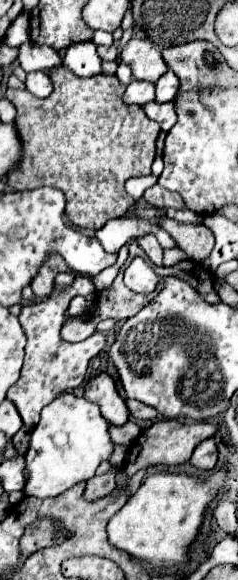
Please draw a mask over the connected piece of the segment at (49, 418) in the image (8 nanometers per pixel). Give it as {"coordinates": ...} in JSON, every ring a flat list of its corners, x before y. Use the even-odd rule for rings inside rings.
{"coordinates":[[61,393,53,403,47,405,39,425,31,431,29,449,25,453,29,471,25,495,55,497,81,481,89,481,95,477,101,461,111,459,113,447,115,443,109,437,109,423,101,415,99,407,85,397]]}

